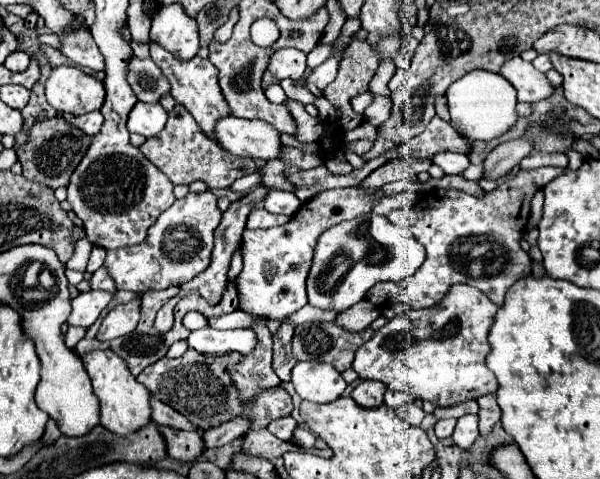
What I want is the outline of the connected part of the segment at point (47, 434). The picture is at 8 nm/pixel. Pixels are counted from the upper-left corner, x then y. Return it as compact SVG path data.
M49 418L46 423L44 435L42 437L43 446L48 446L54 443L61 436L61 434L62 433L60 429L58 429L56 422L53 419Z

